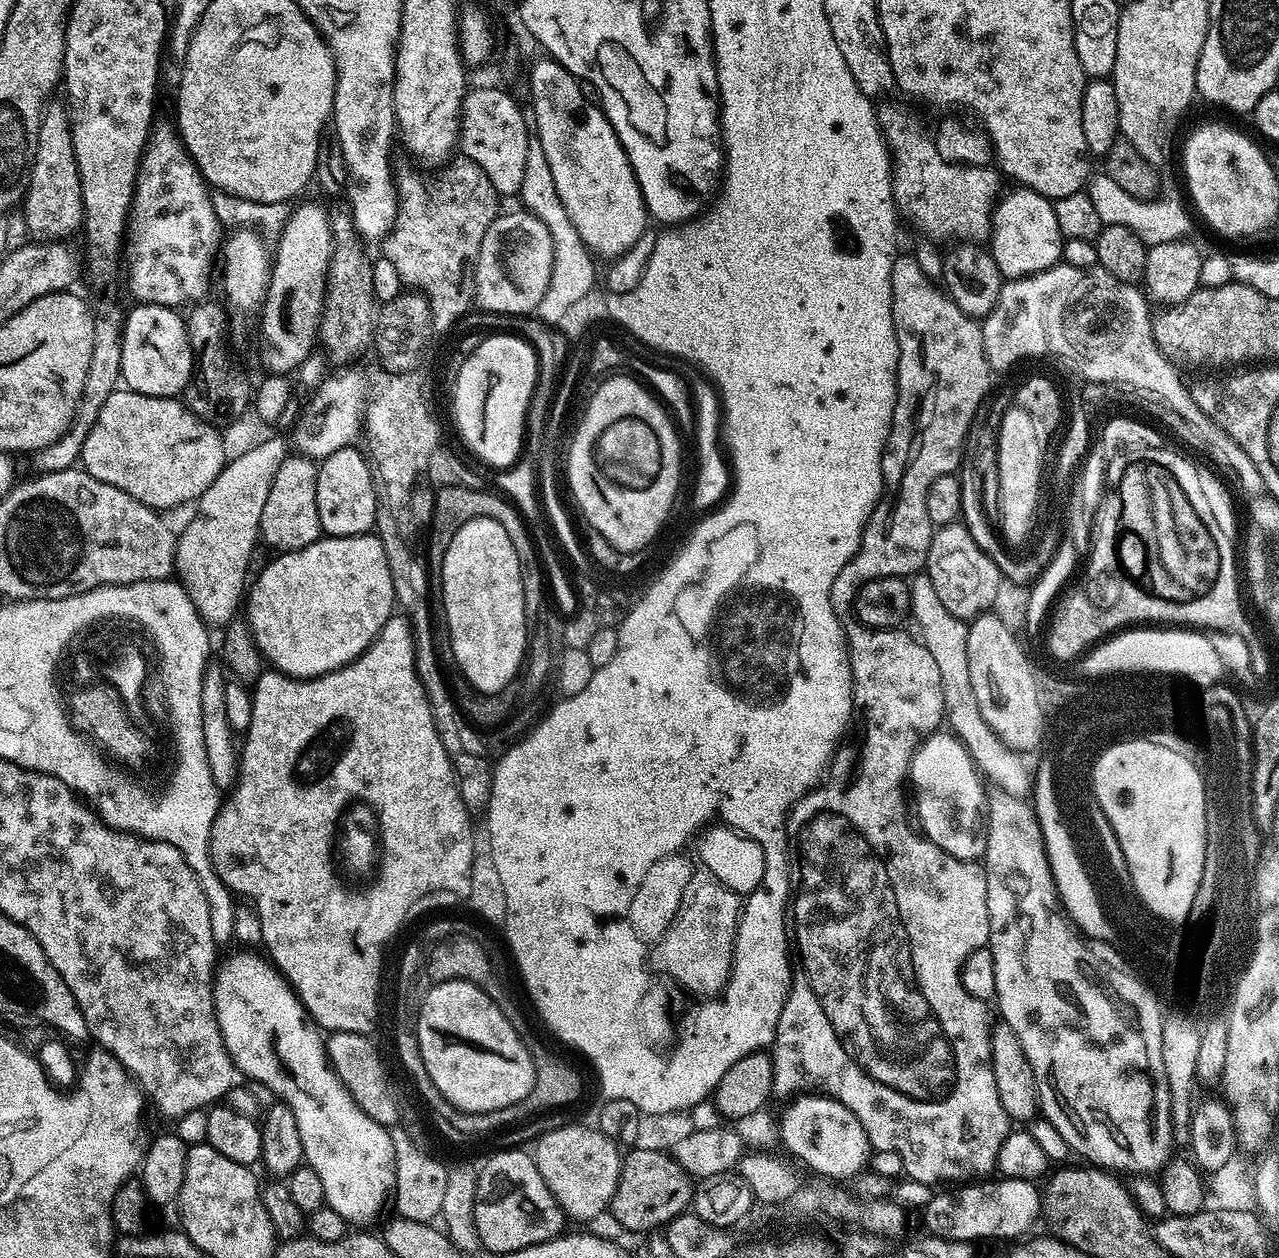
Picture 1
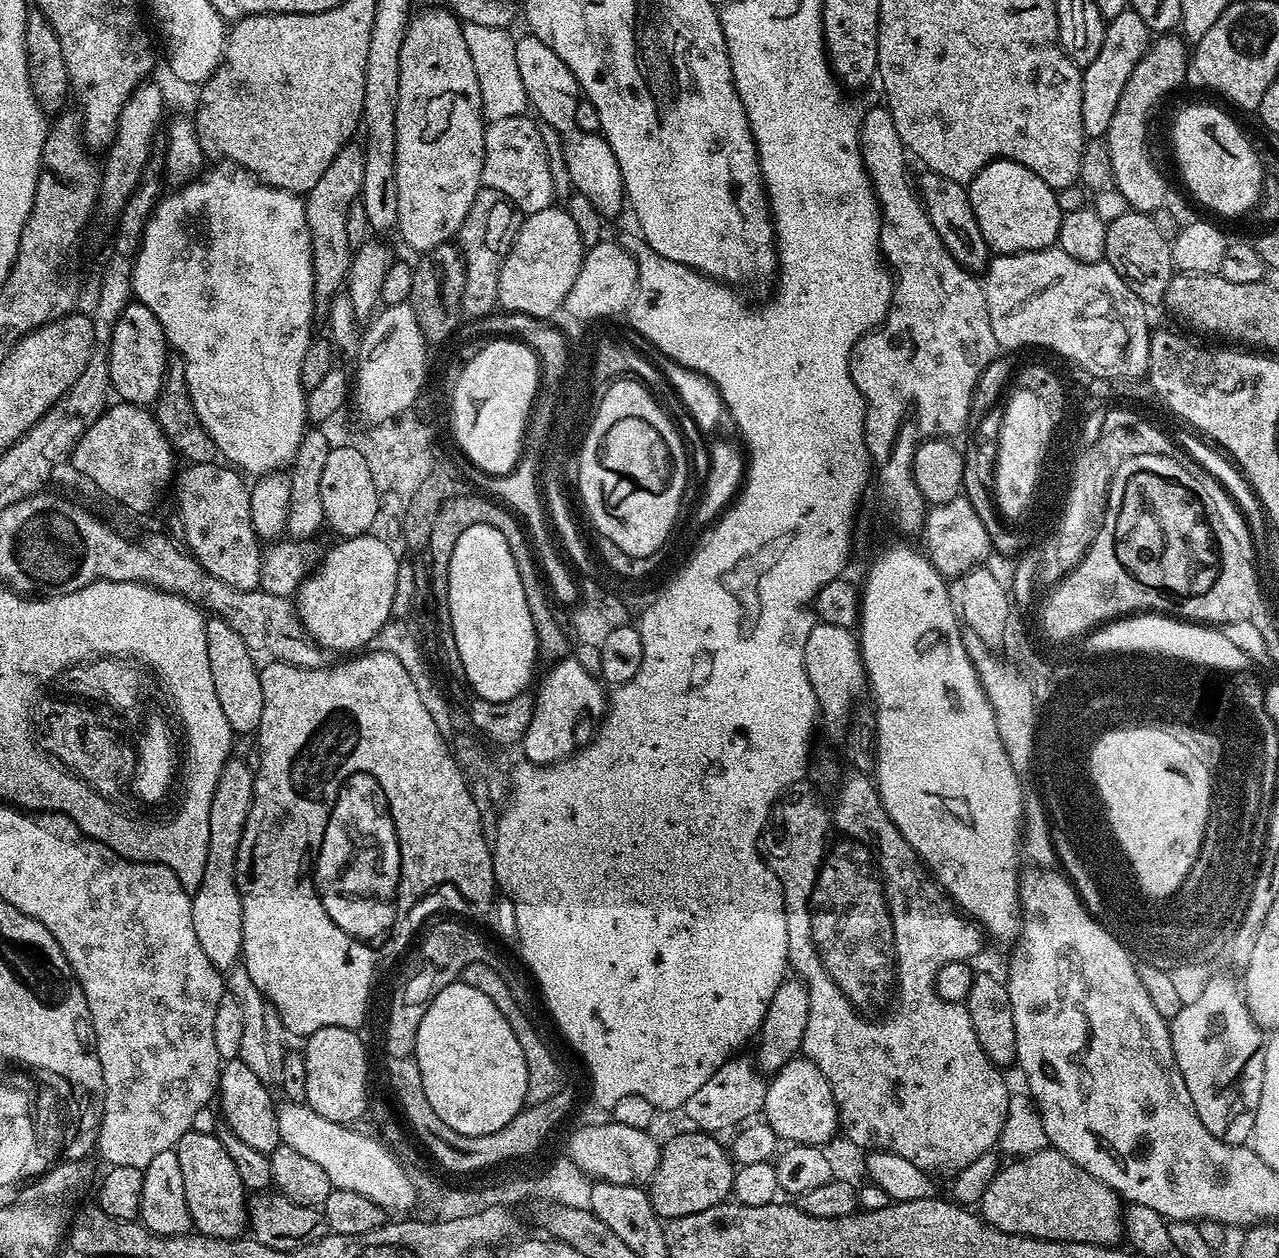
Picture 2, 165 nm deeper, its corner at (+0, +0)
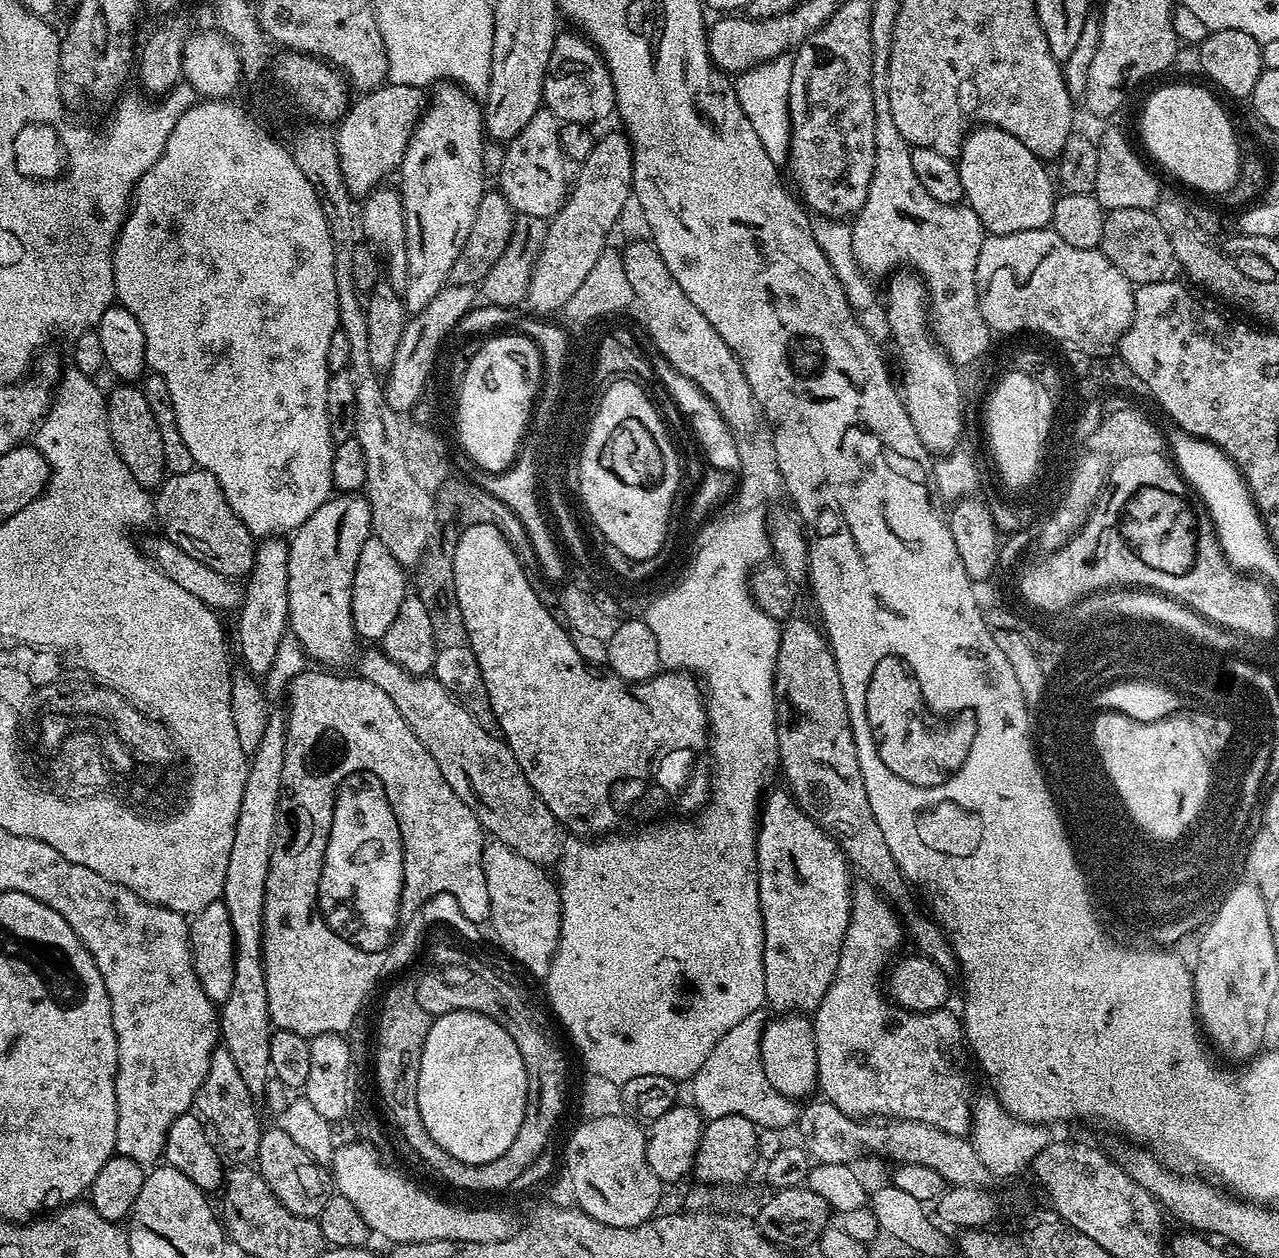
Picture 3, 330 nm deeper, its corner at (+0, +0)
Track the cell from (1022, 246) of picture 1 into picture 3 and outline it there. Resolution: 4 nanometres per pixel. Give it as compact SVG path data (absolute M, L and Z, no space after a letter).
M977 127L968 133L964 144L960 147L958 167L967 207L975 210L989 233L1005 236L1015 232L1038 230L1051 225L1052 207L1056 205L1057 201L1057 197L1052 196L1053 177L1050 172L1050 177L1048 177L1048 172L1044 169L1047 167L1042 163L1040 157L1034 155L1030 150L1026 150L1026 146L1022 146L1022 142L1018 142L1018 138L1006 134L1001 128Z

